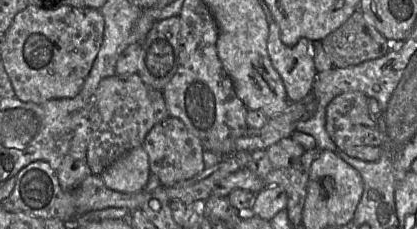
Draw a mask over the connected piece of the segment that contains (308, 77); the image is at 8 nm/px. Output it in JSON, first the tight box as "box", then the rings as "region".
{"box":[268,20,317,102],"region":[[[274,20],[268,25],[268,55],[284,83],[289,102],[298,102],[312,92],[317,75],[311,51],[312,42],[301,38],[296,45],[286,46],[280,38],[277,22]]]}

